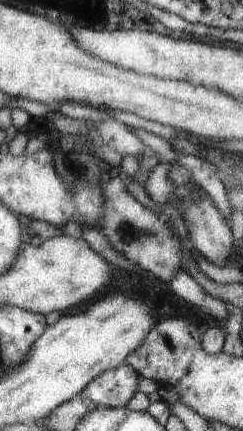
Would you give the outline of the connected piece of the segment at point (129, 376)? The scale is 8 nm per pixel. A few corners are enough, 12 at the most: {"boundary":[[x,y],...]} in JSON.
{"boundary":[[121,363],[82,392],[95,405],[146,411],[139,375]]}

